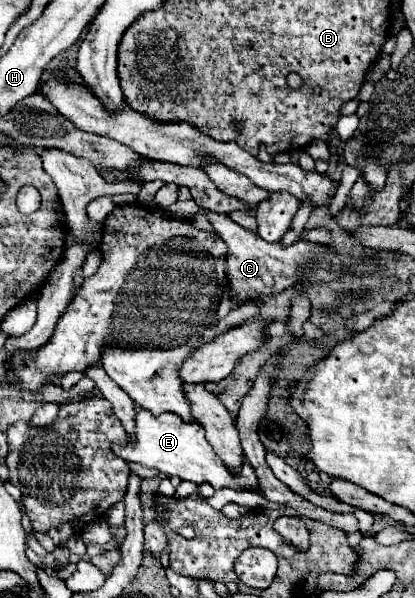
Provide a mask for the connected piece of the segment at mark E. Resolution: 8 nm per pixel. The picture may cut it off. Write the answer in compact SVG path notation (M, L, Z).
M136 406L134 424L136 424L134 440L128 438L126 444L112 446L114 454L124 458L126 462L138 462L142 466L156 468L158 472L164 472L166 476L178 476L182 480L190 480L196 484L210 482L214 488L228 486L234 490L244 490L244 488L258 490L258 476L252 470L252 466L246 462L242 466L242 474L232 476L228 472L228 468L224 466L224 462L220 462L220 458L216 458L210 442L204 436L204 428L200 424L184 422L178 414L172 414L172 412L154 416L150 410L140 408L140 406Z

